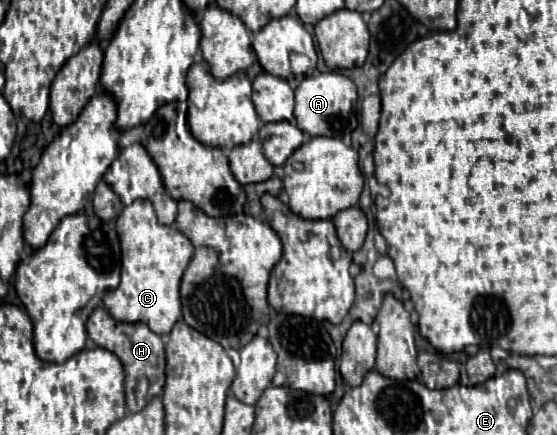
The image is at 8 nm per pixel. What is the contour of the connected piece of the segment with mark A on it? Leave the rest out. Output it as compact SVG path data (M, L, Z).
M335 71L313 73L305 77L295 89L294 117L297 119L297 127L313 137L325 135L345 139L357 125L355 103L357 103L357 87L349 77Z

